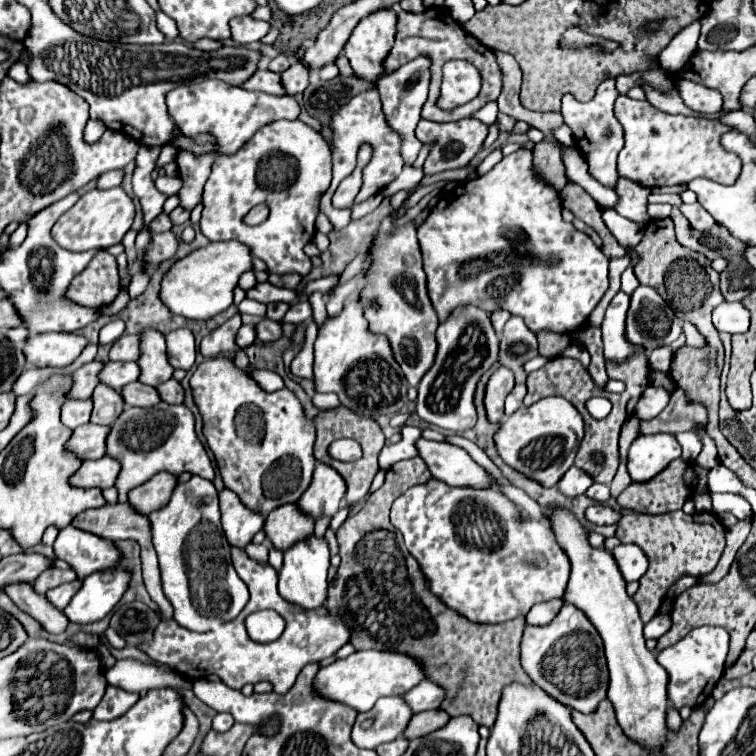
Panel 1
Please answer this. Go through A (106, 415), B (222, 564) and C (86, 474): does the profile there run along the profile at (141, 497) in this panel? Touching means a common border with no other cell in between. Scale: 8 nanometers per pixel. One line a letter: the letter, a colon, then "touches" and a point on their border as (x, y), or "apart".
A: apart
B: touches (167, 502)
C: apart

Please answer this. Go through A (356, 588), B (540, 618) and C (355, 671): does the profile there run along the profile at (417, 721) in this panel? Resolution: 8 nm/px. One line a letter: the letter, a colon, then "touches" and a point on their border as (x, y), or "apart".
A: touches (446, 712)
B: apart
C: apart

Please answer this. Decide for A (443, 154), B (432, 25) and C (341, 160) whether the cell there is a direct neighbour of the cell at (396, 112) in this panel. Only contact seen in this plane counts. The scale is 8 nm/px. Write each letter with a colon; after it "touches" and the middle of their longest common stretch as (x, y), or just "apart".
A: touches (415, 134)
B: touches (430, 71)
C: touches (389, 125)

